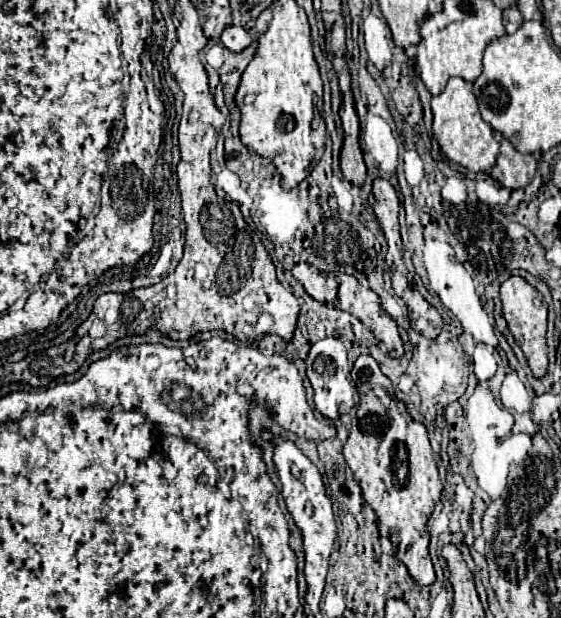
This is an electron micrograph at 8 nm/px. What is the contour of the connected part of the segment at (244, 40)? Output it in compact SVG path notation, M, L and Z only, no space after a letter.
M226 26L224 32L222 32L222 44L232 50L232 52L240 52L244 50L248 44L252 42L250 34L242 28L242 26Z

